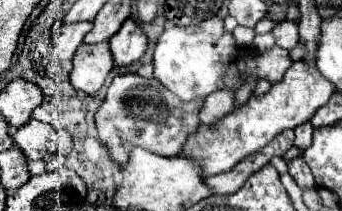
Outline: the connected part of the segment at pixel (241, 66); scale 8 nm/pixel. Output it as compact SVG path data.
M211 17L199 25L165 29L159 35L153 53L153 63L155 63L155 77L181 101L191 101L197 97L205 99L209 93L223 87L239 87L249 71L253 71L257 77L277 83L289 69L291 59L289 51L281 47L273 47L267 53L239 49L235 45L233 35L223 29L223 21L219 17Z

